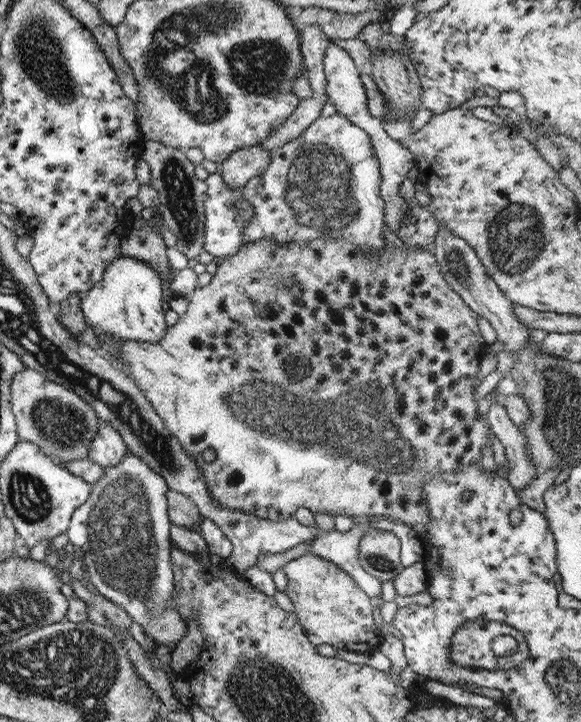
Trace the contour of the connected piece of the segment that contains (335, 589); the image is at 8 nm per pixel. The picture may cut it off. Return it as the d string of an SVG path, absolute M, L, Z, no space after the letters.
M305 554L280 568L287 583L285 593L293 605L296 621L313 645L331 644L337 649L369 654L378 648L381 636L375 626L367 597L347 572L315 554Z

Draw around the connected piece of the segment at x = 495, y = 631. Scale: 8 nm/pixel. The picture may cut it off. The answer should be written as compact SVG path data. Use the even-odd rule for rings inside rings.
M474 618L462 622L455 632L450 636L450 661L453 665L457 665L463 668L479 668L483 671L509 671L522 662L524 658L527 658L528 648L523 638L523 635L515 630L512 626L502 622L486 621L482 618ZM507 635L516 640L517 648L515 652L509 654L509 656L495 656L491 651L491 640L495 636Z

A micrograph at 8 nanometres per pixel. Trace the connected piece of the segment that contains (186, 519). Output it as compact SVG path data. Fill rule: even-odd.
M168 489L165 496L167 499L166 513L168 514L168 522L171 525L177 525L189 530L197 529L203 518L199 514L195 503L189 497L171 489Z

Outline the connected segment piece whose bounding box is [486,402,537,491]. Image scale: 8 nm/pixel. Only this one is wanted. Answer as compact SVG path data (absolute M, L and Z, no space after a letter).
M498 402L492 404L486 413L488 428L504 448L508 462L508 474L505 478L517 491L526 488L537 477L536 466L526 453L526 438L522 430L509 420L505 409Z

